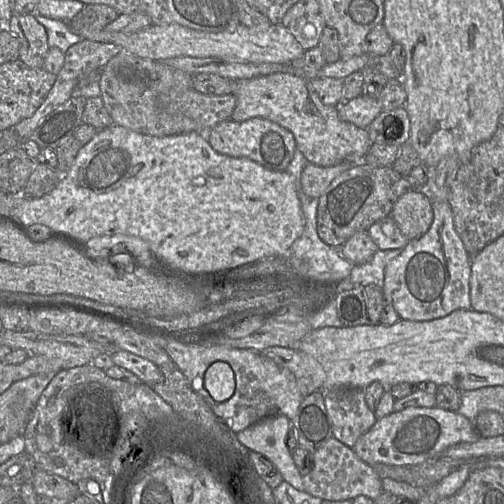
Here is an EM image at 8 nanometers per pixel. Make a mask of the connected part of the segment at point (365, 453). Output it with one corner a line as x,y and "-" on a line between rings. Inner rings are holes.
407,407
378,419
361,435
353,446
354,453
366,464
376,465
417,465
458,443
473,443
481,436
474,423
457,411
439,407

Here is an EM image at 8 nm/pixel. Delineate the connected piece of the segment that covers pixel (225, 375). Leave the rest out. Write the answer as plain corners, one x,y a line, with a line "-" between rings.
215,362
206,371
204,385
216,402
225,402
232,397
236,388
235,374
226,362

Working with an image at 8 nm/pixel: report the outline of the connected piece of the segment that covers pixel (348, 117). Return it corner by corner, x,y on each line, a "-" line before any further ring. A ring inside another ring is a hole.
360,95
349,101
342,101
338,106
340,119
361,129
367,129
381,111
378,98
365,95

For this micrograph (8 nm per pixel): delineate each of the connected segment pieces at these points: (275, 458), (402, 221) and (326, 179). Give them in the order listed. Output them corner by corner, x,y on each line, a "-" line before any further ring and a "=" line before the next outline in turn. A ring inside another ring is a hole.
282,414
271,415
238,432
236,437
246,449
267,458
280,472
284,481
295,489
304,491
303,476
286,444
291,423
292,421
=
409,190
401,195
390,215
408,241
424,235
434,218
430,197
421,190
=
309,162
301,175
301,187
304,194
319,199
330,183
353,165
350,162
341,162
329,167
320,167

